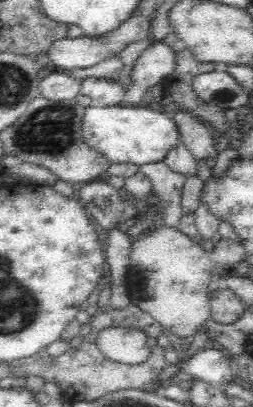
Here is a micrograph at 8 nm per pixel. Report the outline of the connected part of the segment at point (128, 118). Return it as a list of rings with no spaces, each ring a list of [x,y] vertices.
[[[132,105],[86,108],[83,124],[85,143],[103,152],[112,163],[147,165],[164,162],[167,154],[184,145],[178,123],[160,108]]]

